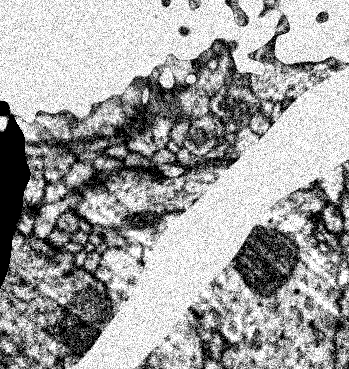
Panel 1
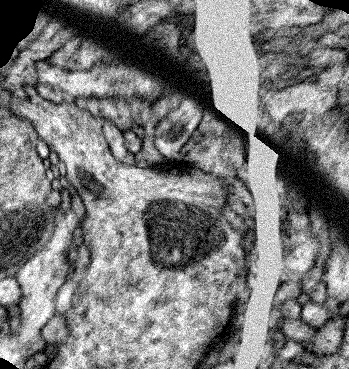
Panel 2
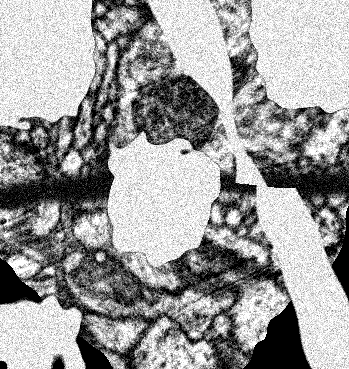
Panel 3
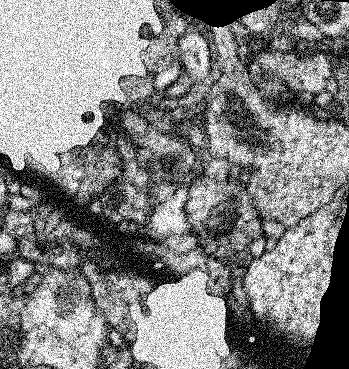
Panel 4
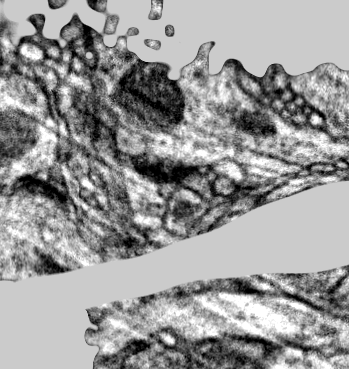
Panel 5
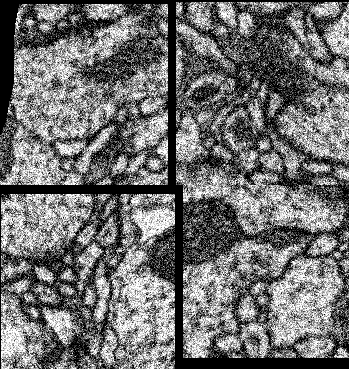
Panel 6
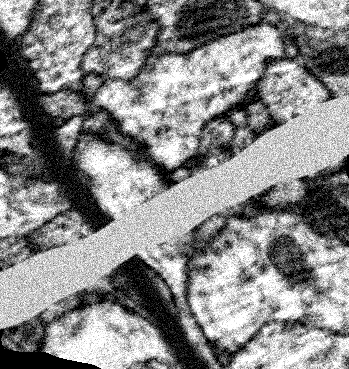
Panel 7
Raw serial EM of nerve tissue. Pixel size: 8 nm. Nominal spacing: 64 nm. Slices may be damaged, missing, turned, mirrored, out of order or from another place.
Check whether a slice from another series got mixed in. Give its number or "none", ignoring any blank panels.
7

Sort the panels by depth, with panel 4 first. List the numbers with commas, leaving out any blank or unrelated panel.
4, 6, 1, 3, 2, 5

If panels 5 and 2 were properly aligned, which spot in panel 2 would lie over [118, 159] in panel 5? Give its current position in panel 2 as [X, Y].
[224, 181]

